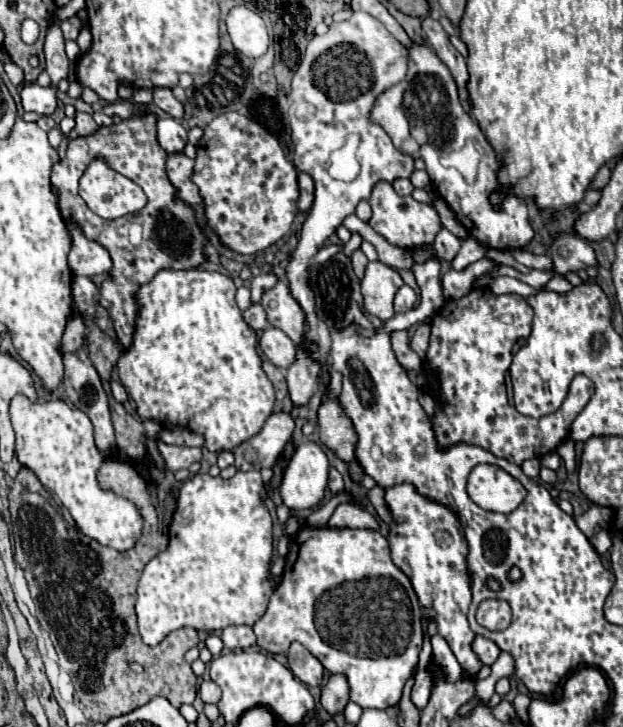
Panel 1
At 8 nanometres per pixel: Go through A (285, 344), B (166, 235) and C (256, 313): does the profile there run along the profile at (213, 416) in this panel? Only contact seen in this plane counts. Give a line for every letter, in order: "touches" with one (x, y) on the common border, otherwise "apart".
A: touches (257, 344)
B: touches (146, 284)
C: touches (248, 324)

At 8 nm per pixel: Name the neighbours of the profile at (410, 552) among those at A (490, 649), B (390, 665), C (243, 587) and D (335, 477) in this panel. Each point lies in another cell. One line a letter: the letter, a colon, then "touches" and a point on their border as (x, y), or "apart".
A: touches (476, 652)
B: touches (405, 575)
C: apart
D: apart

